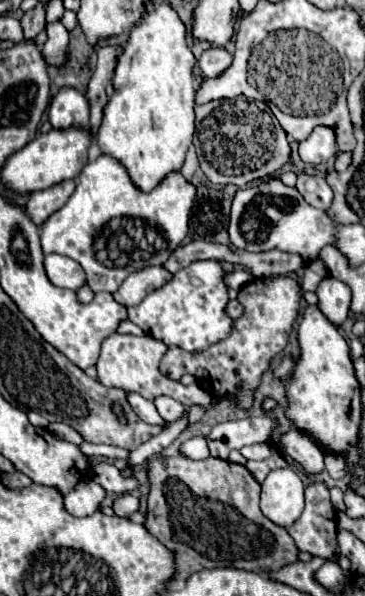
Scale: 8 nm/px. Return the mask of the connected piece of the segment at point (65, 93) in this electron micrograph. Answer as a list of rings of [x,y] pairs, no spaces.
[[[73,87],[59,89],[49,105],[49,123],[55,129],[87,127],[89,125],[87,97],[79,89],[73,89]]]

